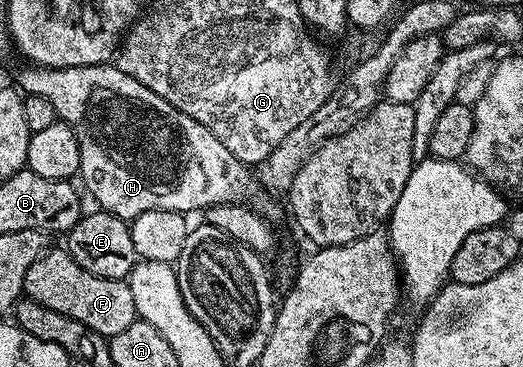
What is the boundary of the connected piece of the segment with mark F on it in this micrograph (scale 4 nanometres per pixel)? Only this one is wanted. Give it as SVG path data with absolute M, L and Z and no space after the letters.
M48 250L38 255L22 277L22 292L35 304L41 304L50 310L58 310L58 314L74 318L74 322L88 329L89 333L105 338L122 334L126 326L130 326L138 319L132 285L127 279L111 280L98 274L90 274L82 270L64 250L60 252Z

